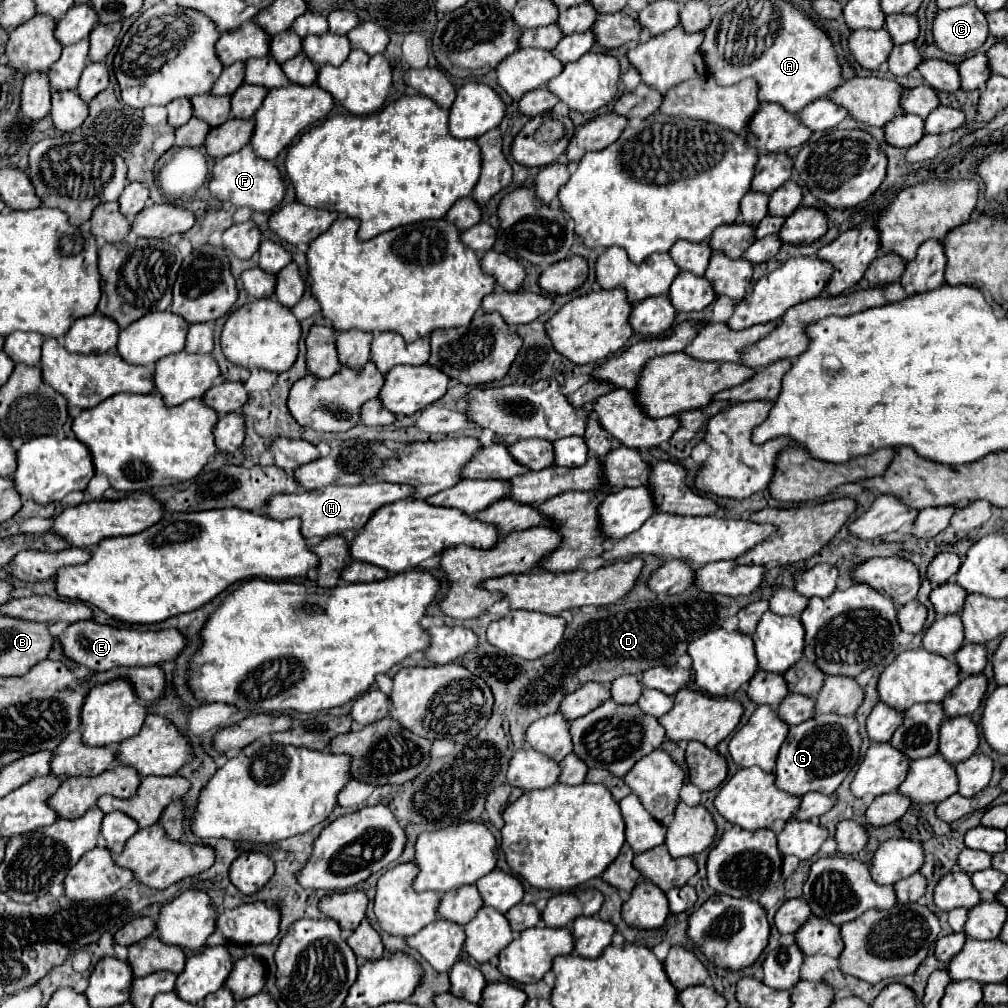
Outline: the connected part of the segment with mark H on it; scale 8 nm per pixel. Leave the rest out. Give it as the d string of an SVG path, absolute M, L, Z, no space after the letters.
M372 482L358 486L324 486L320 490L298 490L288 496L272 496L264 506L264 514L274 520L284 518L300 518L300 532L304 538L312 536L332 536L344 530L360 530L372 512L388 502L396 502L402 498L410 498L412 488L406 484L388 484L388 482Z

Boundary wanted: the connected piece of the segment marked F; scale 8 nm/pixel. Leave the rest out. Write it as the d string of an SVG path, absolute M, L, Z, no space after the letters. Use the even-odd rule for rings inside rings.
M250 144L230 156L218 158L214 164L214 170L212 170L212 180L208 186L210 186L210 192L216 198L220 198L222 202L230 200L238 208L248 206L258 212L274 210L276 206L280 206L280 202L286 196L286 184L282 180L282 174L278 172L278 168L270 160L258 158Z

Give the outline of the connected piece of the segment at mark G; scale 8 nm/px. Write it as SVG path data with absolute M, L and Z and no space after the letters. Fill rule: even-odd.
M820 714L802 724L790 726L776 760L776 784L794 796L804 796L814 790L834 794L834 790L858 764L860 746L862 738L858 732L858 720L854 716Z

